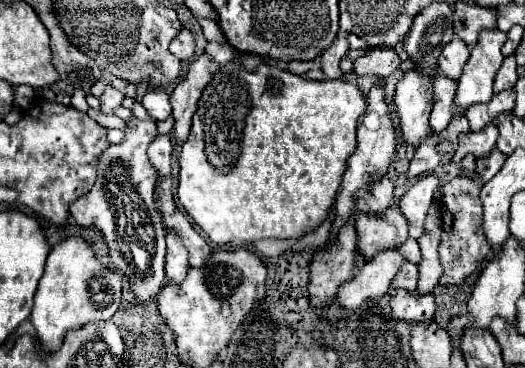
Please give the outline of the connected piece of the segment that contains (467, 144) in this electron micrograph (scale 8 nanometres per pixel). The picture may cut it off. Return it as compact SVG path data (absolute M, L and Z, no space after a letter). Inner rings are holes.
M494 124L486 126L480 132L462 134L458 138L458 150L456 150L452 162L460 162L466 154L474 154L476 158L486 158L486 156L490 156L492 148L496 146L496 140L498 140L498 128Z

